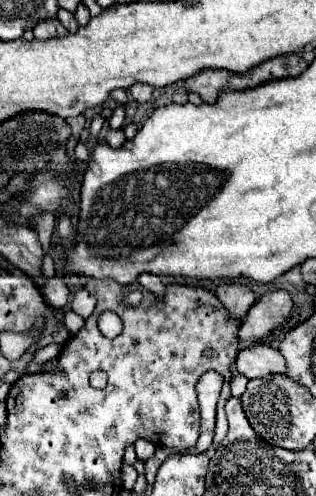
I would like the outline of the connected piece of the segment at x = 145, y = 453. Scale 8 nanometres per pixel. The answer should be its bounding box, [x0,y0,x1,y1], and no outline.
[134,439,156,461]

